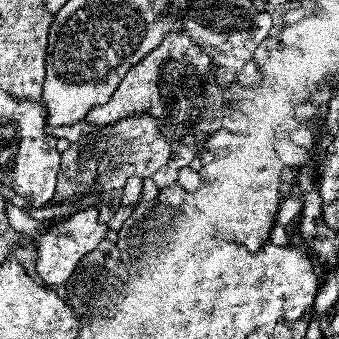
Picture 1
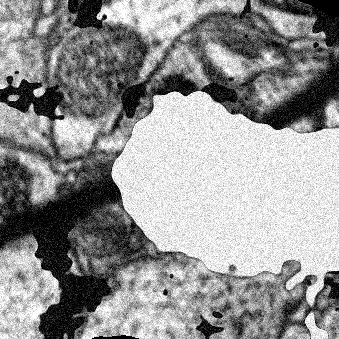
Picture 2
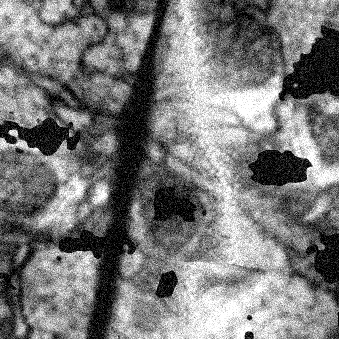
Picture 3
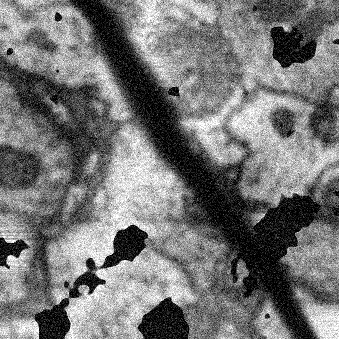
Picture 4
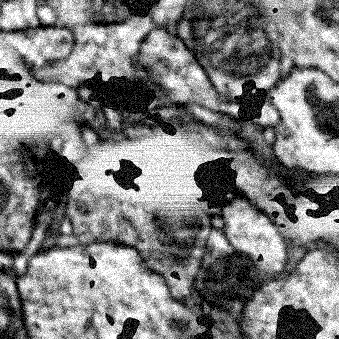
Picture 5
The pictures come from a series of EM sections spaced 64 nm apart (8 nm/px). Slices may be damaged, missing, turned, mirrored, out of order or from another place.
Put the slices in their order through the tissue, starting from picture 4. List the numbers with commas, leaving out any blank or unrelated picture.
4, 5, 3, 1, 2

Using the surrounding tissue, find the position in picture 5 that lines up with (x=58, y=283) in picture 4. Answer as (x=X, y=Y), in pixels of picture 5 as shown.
(x=26, y=310)

